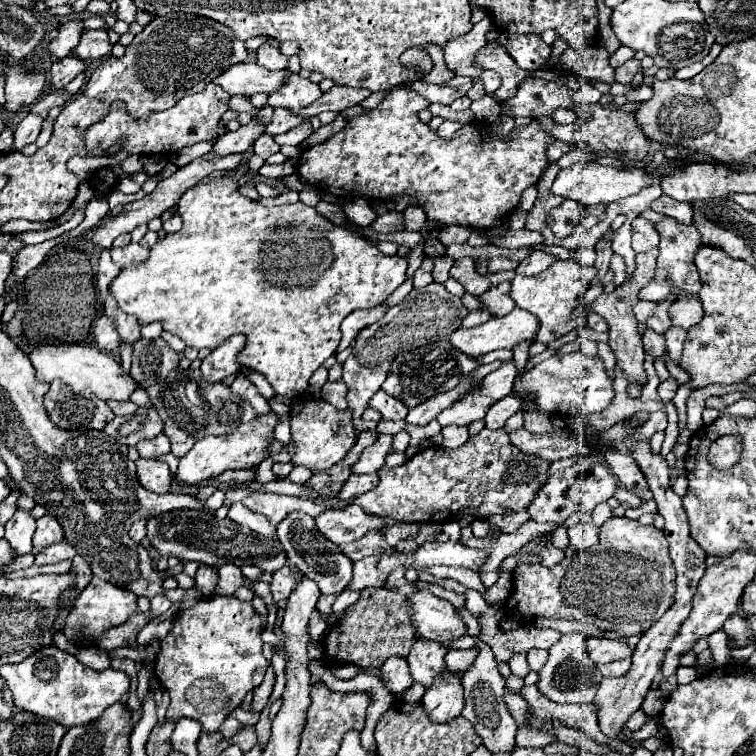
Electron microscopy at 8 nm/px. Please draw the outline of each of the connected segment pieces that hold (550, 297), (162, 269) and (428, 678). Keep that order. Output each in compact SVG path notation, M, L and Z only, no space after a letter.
M569 259L569 261L553 263L541 275L533 275L533 277L517 275L513 279L511 297L515 299L517 307L533 313L541 321L537 341L547 345L547 343L551 343L551 341L555 341L555 339L559 339L559 337L563 337L563 335L567 335L569 331L575 329L573 313L575 313L575 309L579 305L579 297L593 283L595 277L597 277L595 267L583 267L583 265Z
M223 175L223 177L217 177L209 183L199 183L195 185L193 189L189 189L179 205L177 205L177 213L181 215L183 219L183 227L181 231L173 233L173 235L167 235L163 241L159 241L151 253L149 253L149 259L147 263L143 265L129 265L125 269L121 269L121 273L113 279L109 291L115 295L119 307L125 311L125 313L131 313L139 319L141 325L147 325L147 323L153 323L153 321L163 321L163 329L165 331L171 331L173 335L177 335L179 339L183 339L189 347L195 347L195 349L201 349L201 347L209 347L209 349L215 349L219 347L225 339L229 339L231 335L235 333L245 333L247 335L247 345L243 347L243 351L239 353L237 361L243 365L243 367L253 367L257 369L259 373L265 375L265 379L271 383L271 387L275 389L277 395L283 395L283 397L289 397L289 399L295 399L299 397L301 393L307 391L309 387L309 377L323 365L323 361L331 355L335 355L337 351L337 345L341 341L341 321L351 313L351 311L357 311L357 309L371 309L371 307L377 307L381 305L403 281L405 281L405 271L409 267L407 263L407 257L399 257L399 255L383 255L375 245L371 245L367 239L363 239L359 233L355 231L349 231L349 229L343 229L343 227L337 227L333 225L329 219L325 219L321 213L317 213L313 207L307 207L303 203L295 203L295 205L283 205L283 207L263 207L261 203L257 201L251 201L247 199L245 195L239 193L239 183L235 177L231 175Z
M415 635L415 643L411 645L407 659L413 679L425 687L431 687L437 673L445 669L445 655L447 647L435 641L427 641L421 635Z

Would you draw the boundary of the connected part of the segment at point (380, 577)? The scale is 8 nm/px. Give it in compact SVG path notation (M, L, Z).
M365 557L365 559L359 559L355 561L355 567L353 567L353 581L351 581L351 587L353 591L363 591L367 587L383 587L385 581L387 581L389 575L381 573L377 569L377 557Z

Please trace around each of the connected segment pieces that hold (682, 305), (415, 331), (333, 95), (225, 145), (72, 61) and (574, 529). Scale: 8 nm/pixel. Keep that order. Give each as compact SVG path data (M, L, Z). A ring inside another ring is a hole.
M677 297L677 301L669 307L669 319L673 321L673 327L681 327L685 331L697 325L701 317L701 301L695 297Z
M433 281L423 289L413 289L399 305L391 307L381 321L363 329L357 335L357 343L355 343L351 355L347 357L347 361L343 363L343 383L349 387L347 403L353 413L353 425L359 433L377 429L377 423L363 421L361 413L367 409L369 399L381 389L381 385L389 373L391 361L399 353L403 353L411 347L421 347L425 343L437 341L437 339L447 339L461 325L461 321L467 317L467 313L469 311L463 307L463 303L459 303L459 297L451 295L443 283Z
M335 85L333 89L329 89L329 93L323 93L313 105L301 109L301 111L291 111L293 115L299 115L299 117L313 117L313 115L319 115L323 111L343 111L347 107L353 107L353 105L359 105L365 97L369 97L371 93L365 91L365 89L351 89L351 87L339 87Z
M267 105L259 111L259 119L253 119L251 123L239 127L237 131L227 131L225 135L221 135L217 139L217 143L213 145L213 149L209 153L209 159L233 155L233 153L247 153L253 147L255 139L259 135L263 135L265 127L271 121L271 115L273 115L273 107Z
M67 55L51 65L51 85L55 89L63 89L83 71L85 71L85 61L79 59L77 55Z
M578 523L568 528L569 545L577 553L586 551L599 542L599 527L593 523Z

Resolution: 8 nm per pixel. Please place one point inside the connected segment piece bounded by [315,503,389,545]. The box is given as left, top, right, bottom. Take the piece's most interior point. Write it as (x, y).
(346, 525)

